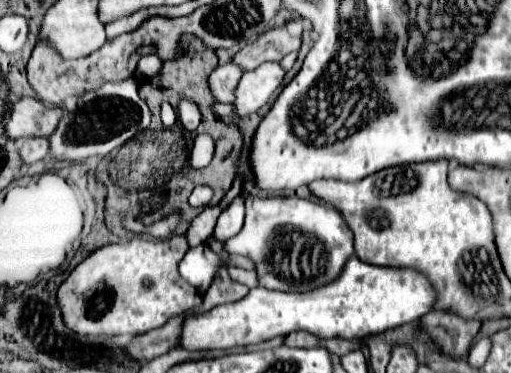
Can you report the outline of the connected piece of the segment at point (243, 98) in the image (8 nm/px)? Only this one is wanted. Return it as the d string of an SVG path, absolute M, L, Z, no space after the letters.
M268 62L258 66L252 72L242 74L236 90L234 90L234 112L238 116L248 116L262 108L276 88L284 80L284 70L278 62Z

